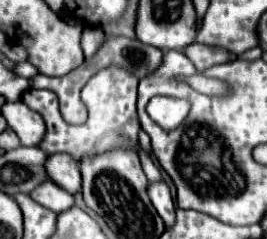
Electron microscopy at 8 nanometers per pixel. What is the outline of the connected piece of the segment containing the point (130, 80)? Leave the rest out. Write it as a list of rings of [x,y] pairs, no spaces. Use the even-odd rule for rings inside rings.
[[[110,65],[108,69],[100,69],[98,73],[88,79],[84,89],[80,91],[80,99],[88,109],[88,119],[82,125],[70,125],[62,119],[56,95],[52,91],[38,91],[38,89],[28,89],[24,93],[22,103],[26,103],[32,111],[38,111],[46,123],[46,135],[44,141],[38,145],[44,149],[44,153],[68,153],[76,157],[80,163],[82,157],[86,155],[96,155],[96,153],[106,153],[108,149],[132,149],[138,151],[138,131],[140,131],[140,121],[136,113],[136,89],[138,81],[132,77],[132,73],[126,73],[120,69],[120,65]]]

